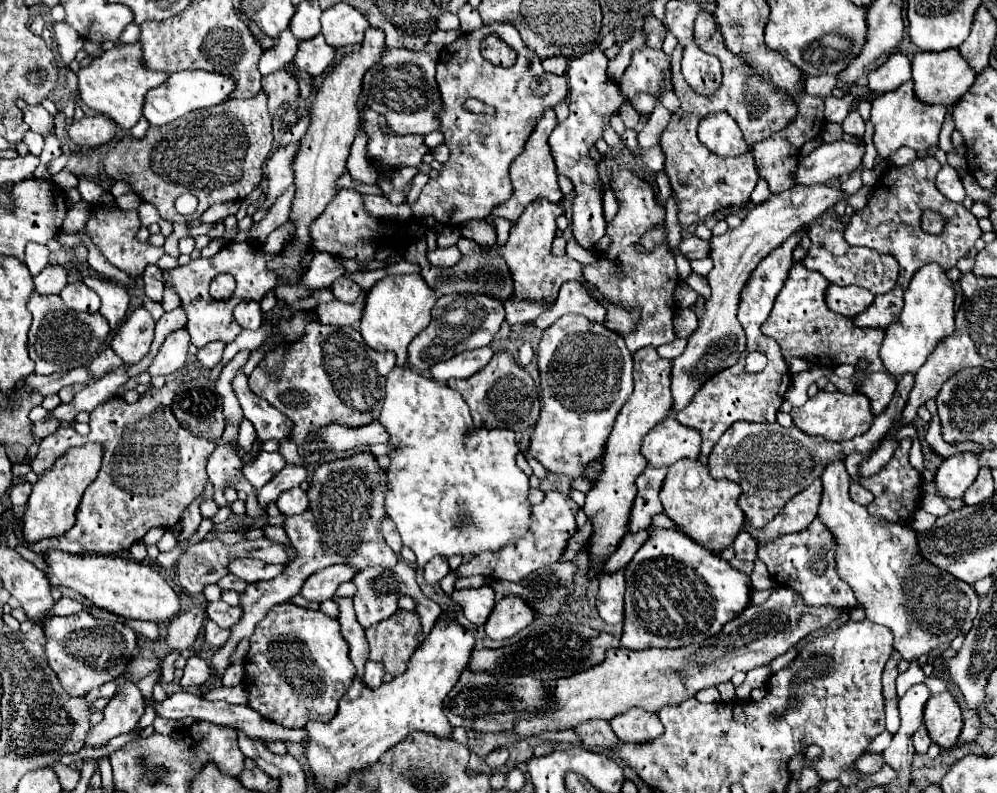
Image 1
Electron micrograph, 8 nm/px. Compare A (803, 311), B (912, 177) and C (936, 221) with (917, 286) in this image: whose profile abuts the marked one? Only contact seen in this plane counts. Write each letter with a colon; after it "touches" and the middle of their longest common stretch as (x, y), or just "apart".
A: touches (879, 354)
B: touches (907, 288)
C: apart

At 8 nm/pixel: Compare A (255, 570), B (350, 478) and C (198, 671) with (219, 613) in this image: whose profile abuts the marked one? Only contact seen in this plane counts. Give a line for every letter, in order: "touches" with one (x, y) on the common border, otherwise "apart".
A: apart
B: touches (240, 619)
C: apart

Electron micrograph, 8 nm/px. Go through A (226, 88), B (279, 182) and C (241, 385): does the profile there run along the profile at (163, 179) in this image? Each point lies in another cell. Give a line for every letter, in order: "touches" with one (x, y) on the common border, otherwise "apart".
A: touches (191, 111)
B: touches (263, 167)
C: apart

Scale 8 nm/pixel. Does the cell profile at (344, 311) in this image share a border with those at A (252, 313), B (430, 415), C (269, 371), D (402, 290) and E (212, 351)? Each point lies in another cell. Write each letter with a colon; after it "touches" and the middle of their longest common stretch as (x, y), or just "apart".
A: apart
B: apart
C: touches (333, 325)
D: touches (363, 306)
E: apart

